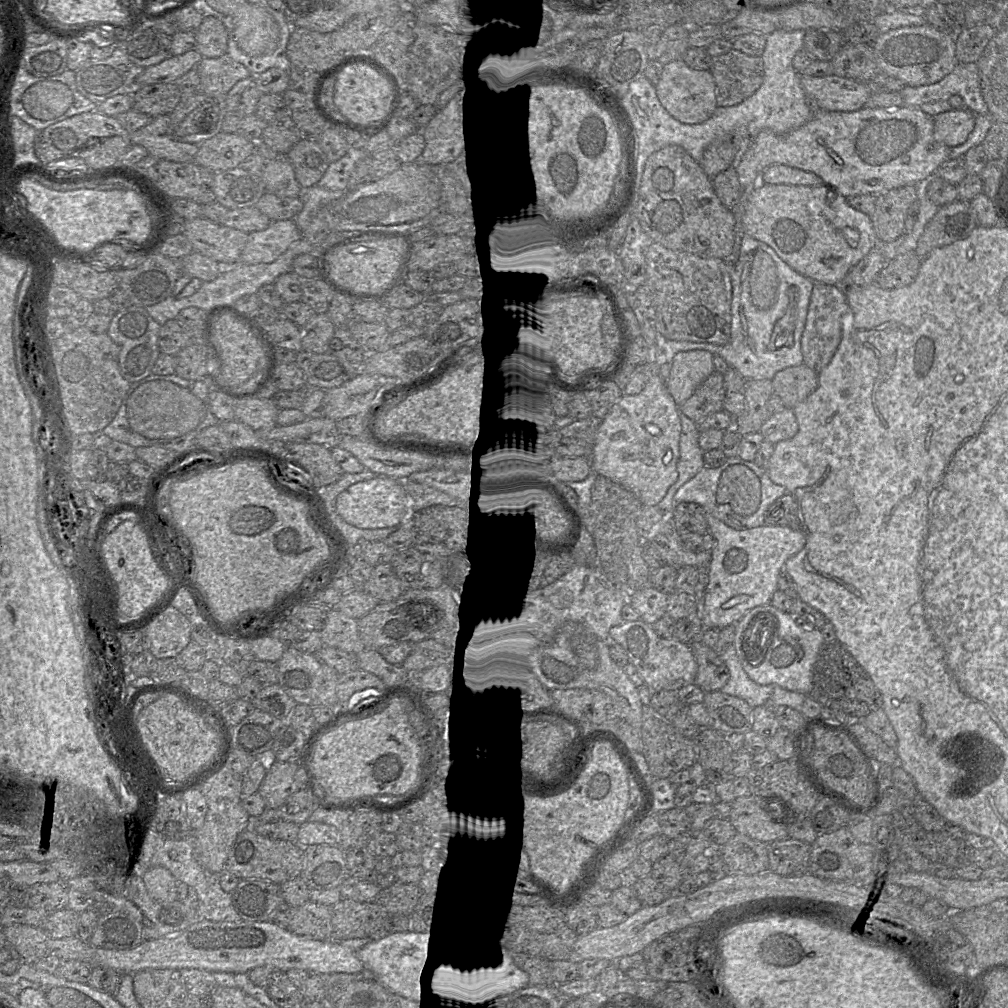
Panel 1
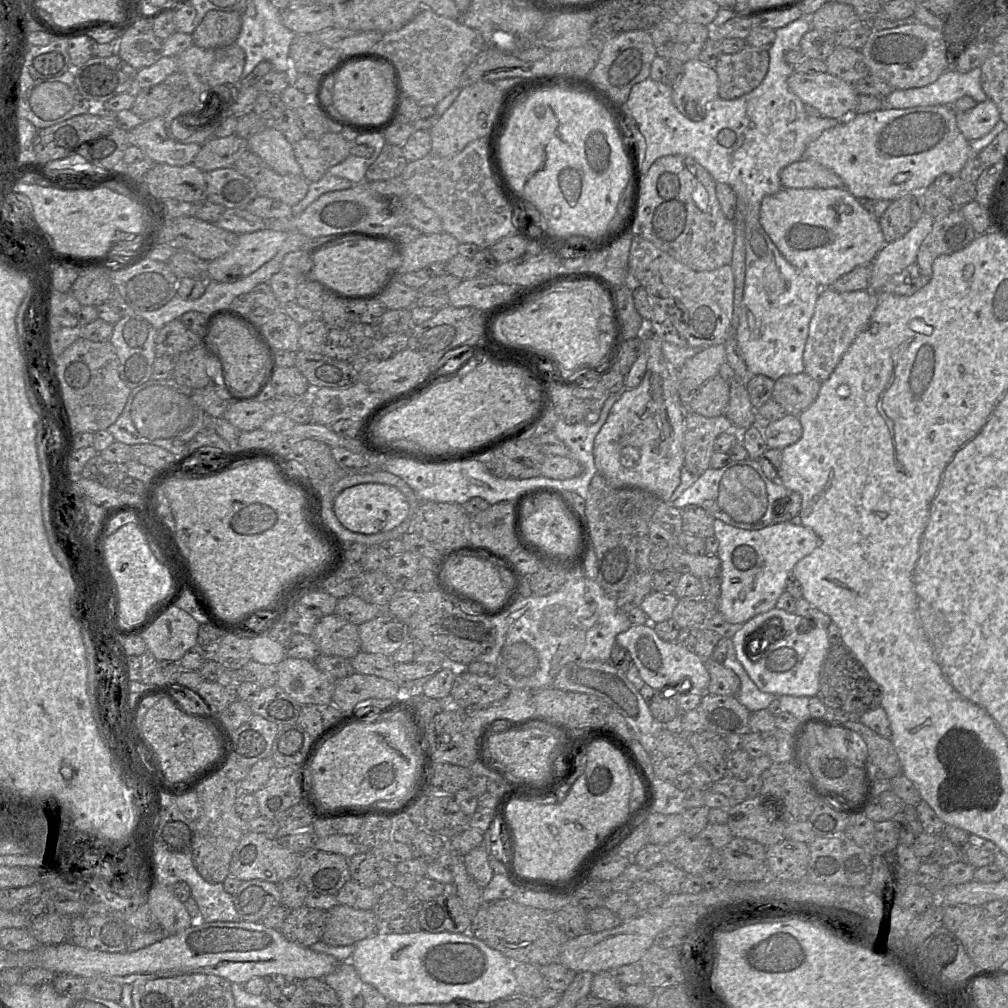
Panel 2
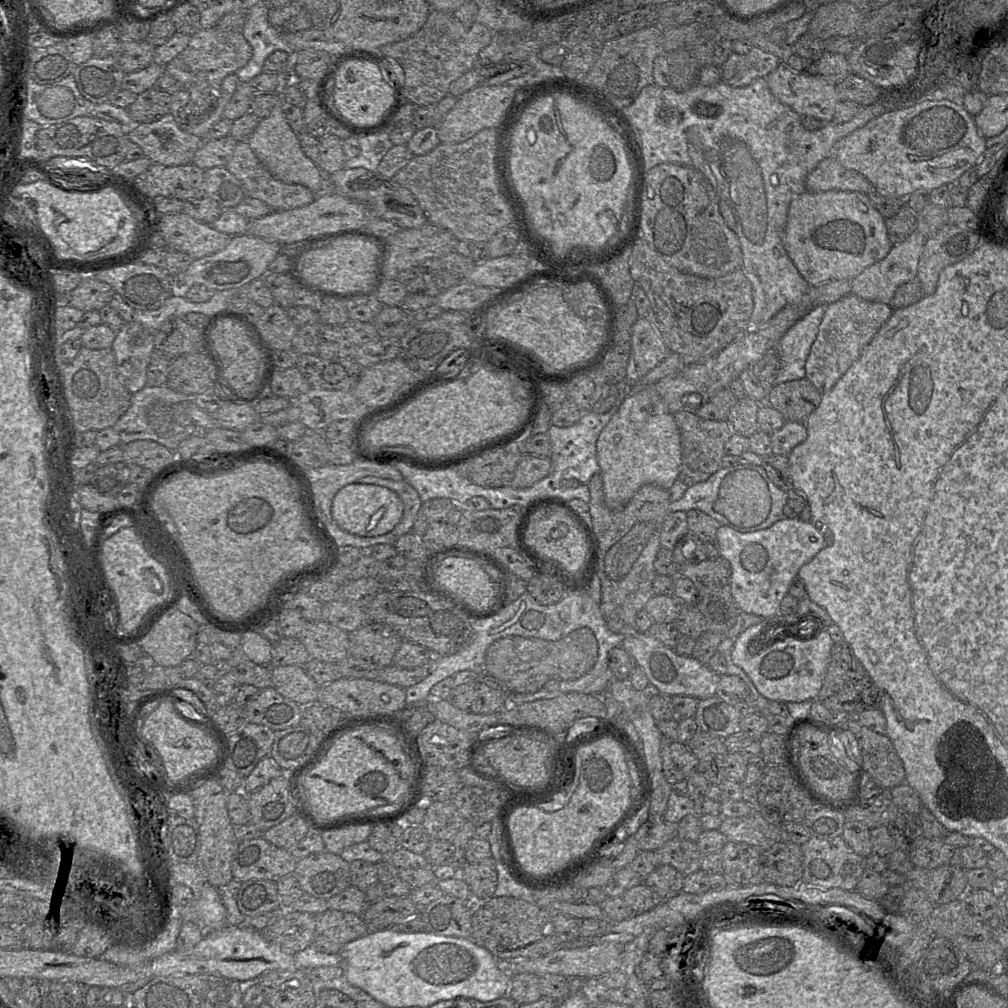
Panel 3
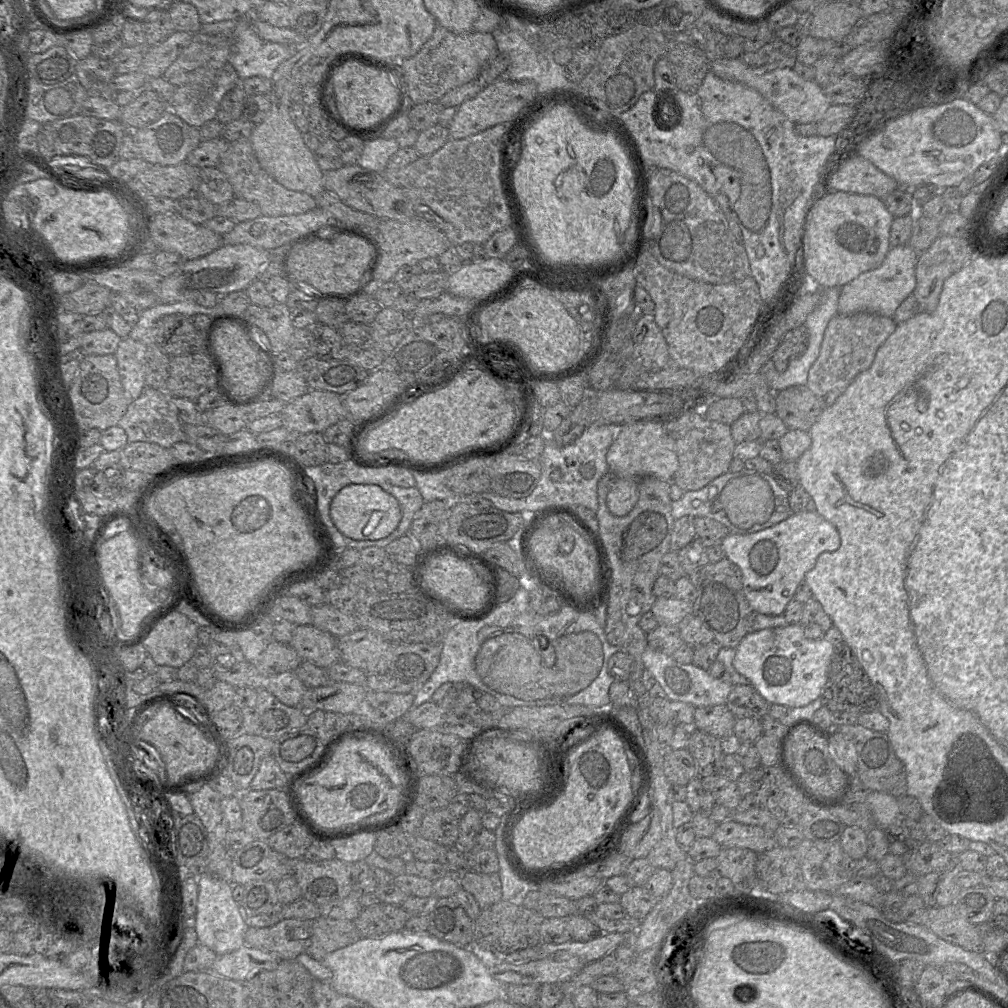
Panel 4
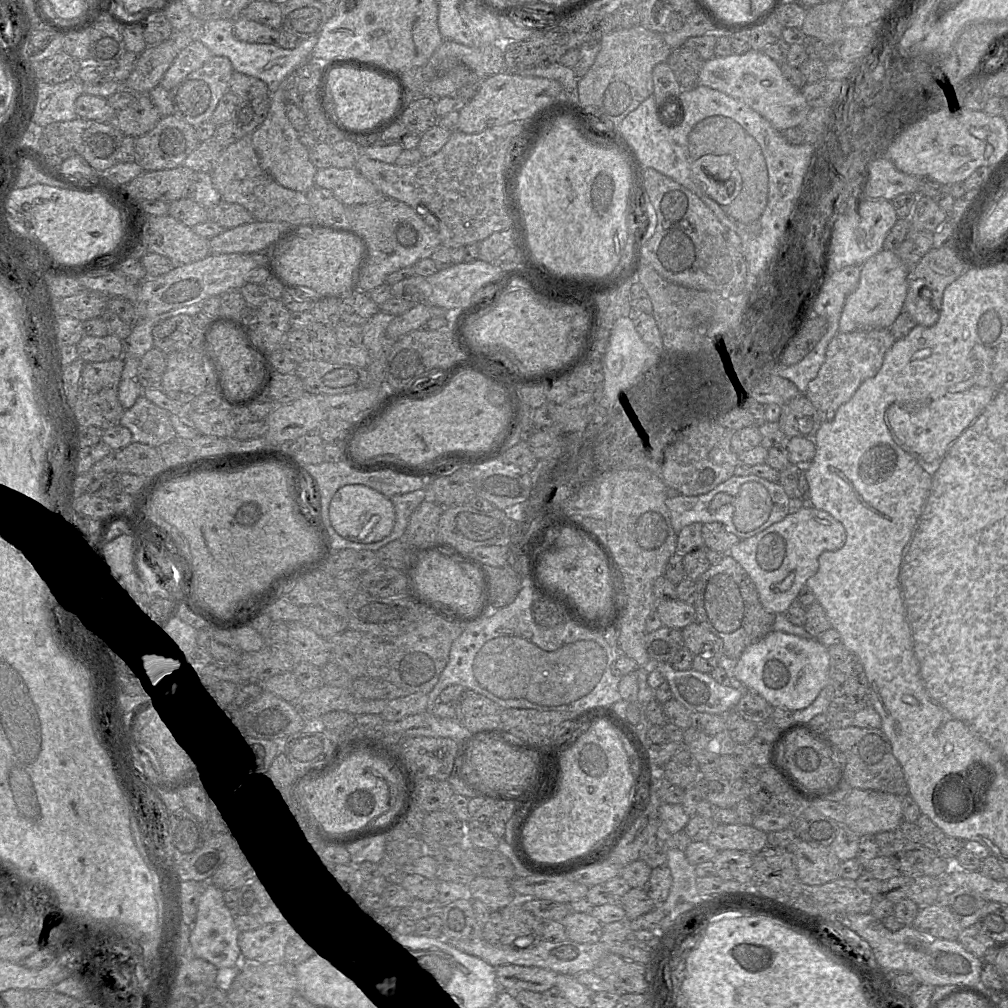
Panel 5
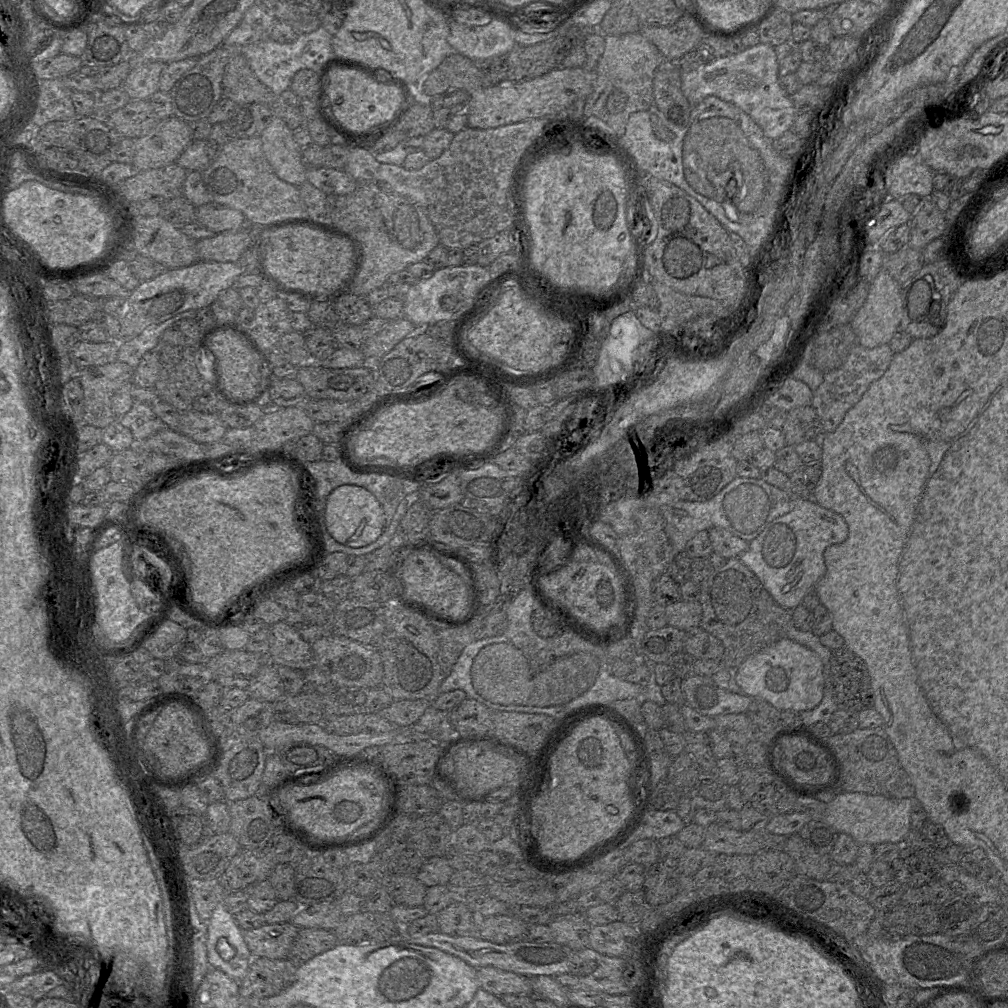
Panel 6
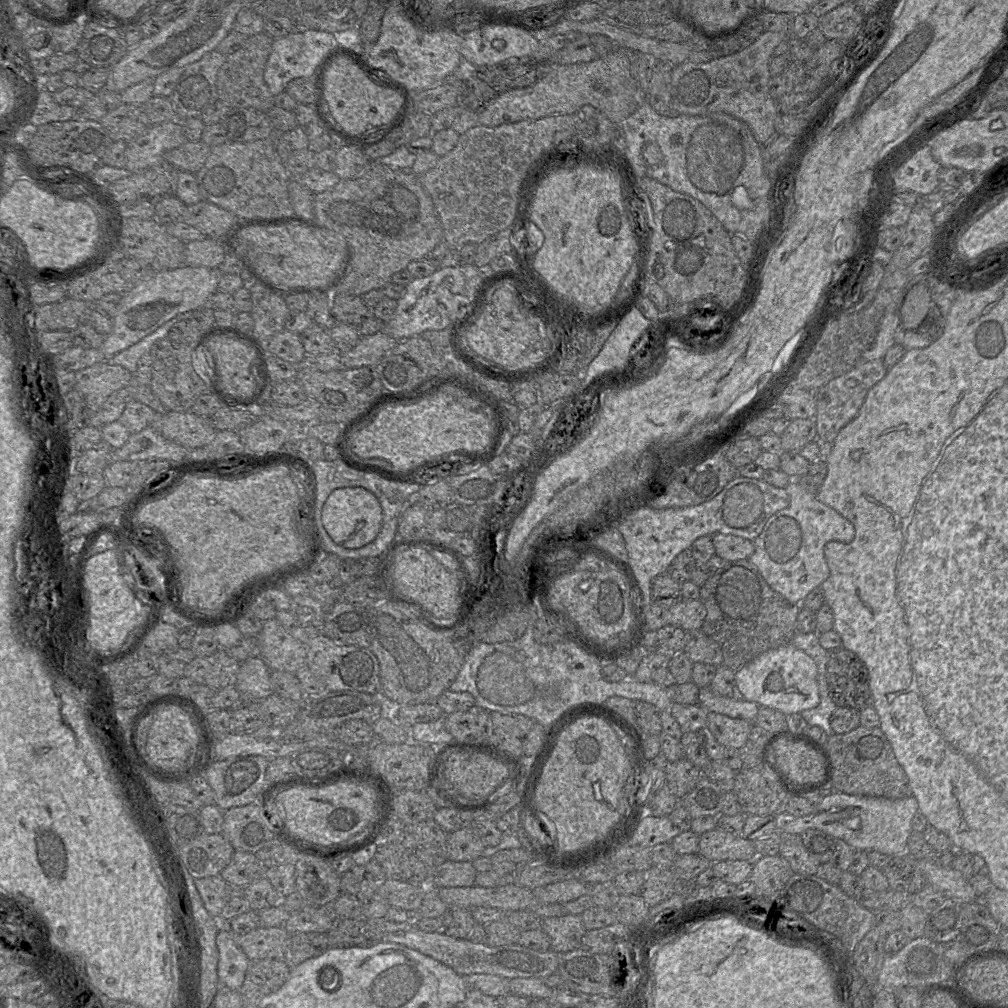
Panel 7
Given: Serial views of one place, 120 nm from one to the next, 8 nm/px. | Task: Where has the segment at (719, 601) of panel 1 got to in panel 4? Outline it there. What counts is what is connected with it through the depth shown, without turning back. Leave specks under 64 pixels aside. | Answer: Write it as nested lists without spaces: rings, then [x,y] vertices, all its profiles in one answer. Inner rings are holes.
[[[802,510],[793,512],[785,520],[754,533],[729,533],[720,545],[725,557],[741,570],[743,592],[752,610],[767,615],[783,615],[788,602],[794,598],[796,588],[804,581],[806,573],[813,569],[818,556],[823,552],[837,550],[840,544],[840,534],[832,523],[817,511]]]

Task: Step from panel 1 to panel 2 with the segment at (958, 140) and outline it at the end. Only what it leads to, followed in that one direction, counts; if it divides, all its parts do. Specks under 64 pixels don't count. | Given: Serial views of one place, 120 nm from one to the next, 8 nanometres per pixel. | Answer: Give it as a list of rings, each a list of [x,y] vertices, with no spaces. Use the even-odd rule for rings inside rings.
[[[990,99],[964,112],[956,112],[957,127],[968,141],[988,134],[999,120],[998,107]]]

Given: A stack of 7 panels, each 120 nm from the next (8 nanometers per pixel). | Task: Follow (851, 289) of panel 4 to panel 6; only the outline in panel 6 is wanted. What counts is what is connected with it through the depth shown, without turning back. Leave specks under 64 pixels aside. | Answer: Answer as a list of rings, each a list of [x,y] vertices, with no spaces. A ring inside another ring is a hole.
[[[881,269],[870,286],[865,302],[850,322],[858,344],[867,348],[889,344],[899,330],[904,305],[902,286],[885,269]]]

